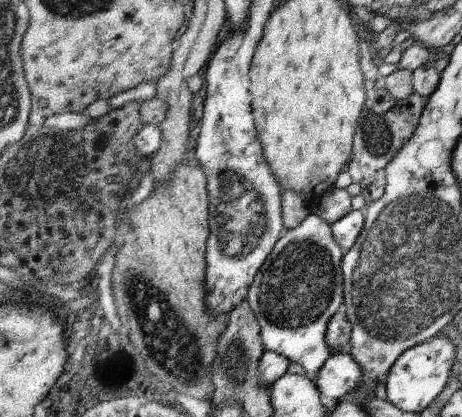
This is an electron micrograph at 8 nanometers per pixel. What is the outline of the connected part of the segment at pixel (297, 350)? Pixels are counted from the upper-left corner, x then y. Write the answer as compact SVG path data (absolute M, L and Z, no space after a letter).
M309 212L295 228L284 230L267 262L260 268L247 298L257 317L266 350L301 364L305 368L305 376L313 382L331 355L327 343L328 324L344 302L343 258L344 250L333 236L332 225Z

